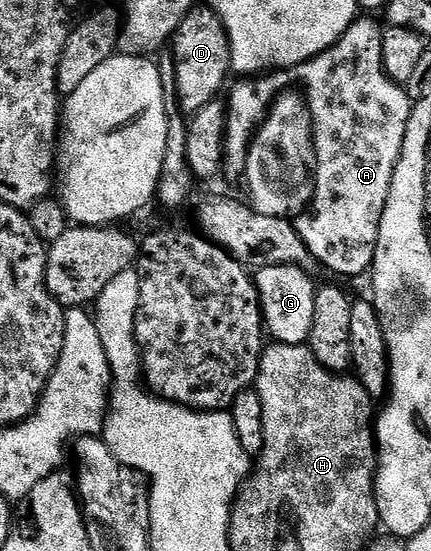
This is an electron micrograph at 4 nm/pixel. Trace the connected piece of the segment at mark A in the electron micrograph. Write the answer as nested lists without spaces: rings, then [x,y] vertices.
[[[360,17],[356,22],[350,25],[350,29],[346,29],[343,37],[334,44],[330,49],[323,51],[321,55],[316,55],[313,59],[308,59],[305,63],[300,63],[299,66],[291,69],[277,71],[275,73],[265,74],[263,77],[244,77],[239,80],[240,83],[232,91],[232,96],[227,96],[226,102],[228,104],[228,132],[224,134],[224,157],[226,160],[226,175],[232,179],[240,179],[244,173],[244,167],[248,163],[248,148],[251,147],[253,139],[256,137],[257,131],[260,130],[261,123],[268,118],[273,104],[281,95],[285,94],[289,89],[296,89],[302,92],[307,105],[308,111],[312,114],[312,140],[316,146],[316,192],[312,198],[312,205],[310,210],[299,220],[298,230],[304,243],[310,249],[310,253],[316,258],[317,264],[321,268],[325,267],[328,271],[333,271],[336,275],[360,275],[371,268],[374,261],[374,253],[378,245],[378,233],[380,232],[380,222],[384,216],[384,210],[388,204],[390,197],[390,189],[392,188],[392,178],[396,172],[396,166],[400,160],[402,153],[402,145],[406,141],[406,133],[408,126],[412,120],[412,112],[414,110],[414,100],[407,90],[401,84],[396,83],[388,76],[382,61],[382,47],[384,45],[385,28],[379,27],[375,23],[375,18]]]

